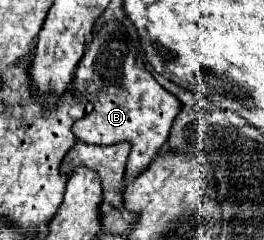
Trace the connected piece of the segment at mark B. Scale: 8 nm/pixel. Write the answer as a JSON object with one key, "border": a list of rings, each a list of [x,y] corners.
{"border":[[[111,20],[105,26],[101,26],[101,30],[97,30],[75,70],[75,80],[73,80],[73,90],[77,96],[83,96],[87,100],[93,102],[93,112],[89,112],[87,116],[83,116],[81,120],[75,122],[75,136],[77,140],[85,142],[85,144],[117,144],[123,140],[129,140],[133,144],[129,160],[127,160],[127,178],[135,178],[139,172],[143,172],[147,168],[147,164],[157,156],[157,152],[163,148],[163,144],[167,142],[171,124],[175,120],[175,116],[181,110],[181,102],[167,92],[153,76],[151,72],[145,68],[139,50],[131,44],[131,38],[127,36],[127,32],[123,30],[121,22]]]}

